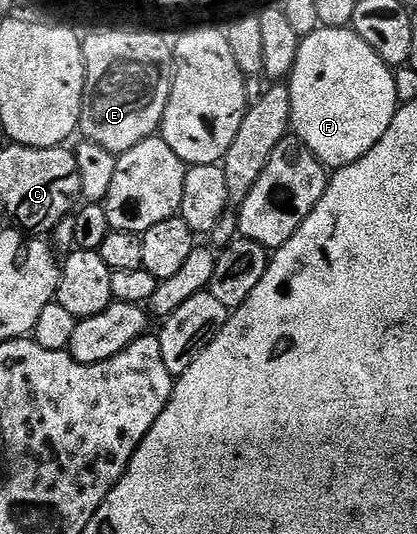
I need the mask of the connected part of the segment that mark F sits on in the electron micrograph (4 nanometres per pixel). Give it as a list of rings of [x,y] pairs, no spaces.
[[[320,26],[312,34],[301,37],[301,42],[300,50],[296,54],[296,66],[292,69],[288,77],[288,87],[290,90],[290,126],[297,140],[300,141],[322,165],[327,169],[337,170],[348,166],[352,162],[356,162],[360,158],[364,158],[364,154],[368,154],[368,150],[372,150],[372,146],[376,146],[376,142],[380,142],[380,138],[384,138],[384,130],[388,130],[388,126],[392,126],[392,118],[397,114],[400,107],[398,99],[396,98],[394,74],[391,66],[382,61],[376,50],[374,50],[364,38],[358,36],[352,27],[323,28]]]

